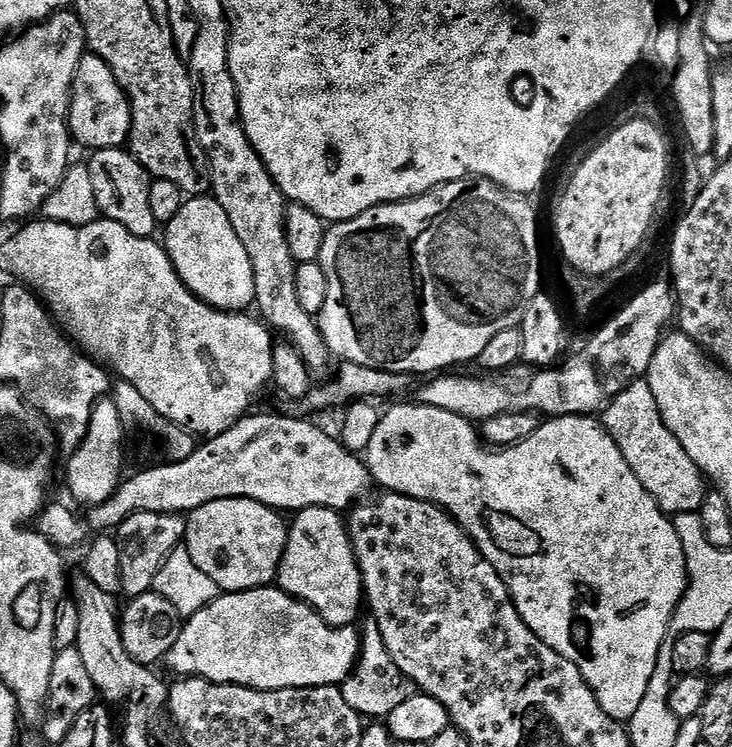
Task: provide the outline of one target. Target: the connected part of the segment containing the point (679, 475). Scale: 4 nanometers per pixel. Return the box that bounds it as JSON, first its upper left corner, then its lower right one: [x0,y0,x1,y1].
[602,379,706,517]

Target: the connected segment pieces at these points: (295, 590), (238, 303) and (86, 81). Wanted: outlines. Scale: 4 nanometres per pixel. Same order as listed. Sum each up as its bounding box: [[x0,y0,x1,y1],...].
[[278,508,364,628],[162,195,256,313],[68,54,132,150]]

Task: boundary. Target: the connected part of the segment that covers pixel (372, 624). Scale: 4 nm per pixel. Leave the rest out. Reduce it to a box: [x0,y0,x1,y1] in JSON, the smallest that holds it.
[342,618,418,718]

